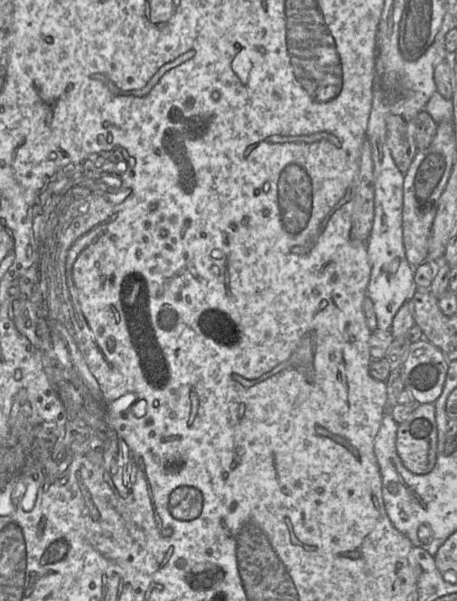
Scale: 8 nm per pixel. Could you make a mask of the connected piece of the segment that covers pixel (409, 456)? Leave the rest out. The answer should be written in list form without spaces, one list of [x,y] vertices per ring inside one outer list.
[[[433,403],[415,405],[409,418],[398,425],[396,450],[403,465],[412,473],[424,475],[432,471],[437,461],[437,424]]]

